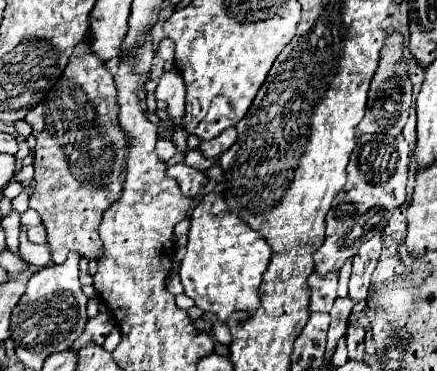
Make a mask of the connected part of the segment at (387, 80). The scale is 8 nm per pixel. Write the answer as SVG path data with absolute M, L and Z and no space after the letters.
M393 33L387 37L385 49L381 51L379 67L373 75L369 99L367 99L367 113L357 125L357 133L385 133L385 135L399 135L407 123L407 109L411 105L411 81L407 73L407 65L403 61L403 37L399 33Z

